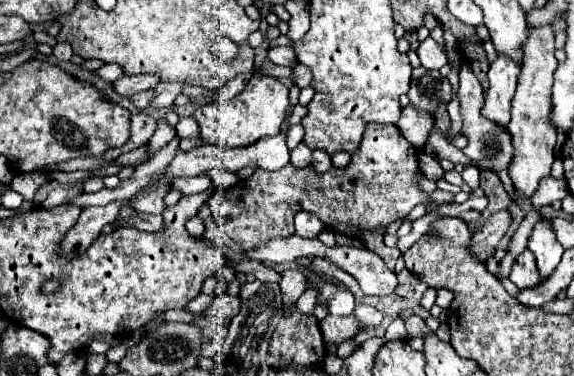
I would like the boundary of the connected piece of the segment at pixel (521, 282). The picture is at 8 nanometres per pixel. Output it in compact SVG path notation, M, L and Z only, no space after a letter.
M525 250L517 256L515 264L511 266L509 272L509 280L519 288L535 288L537 284L541 284L539 280L539 270L535 268L535 256L531 250Z

